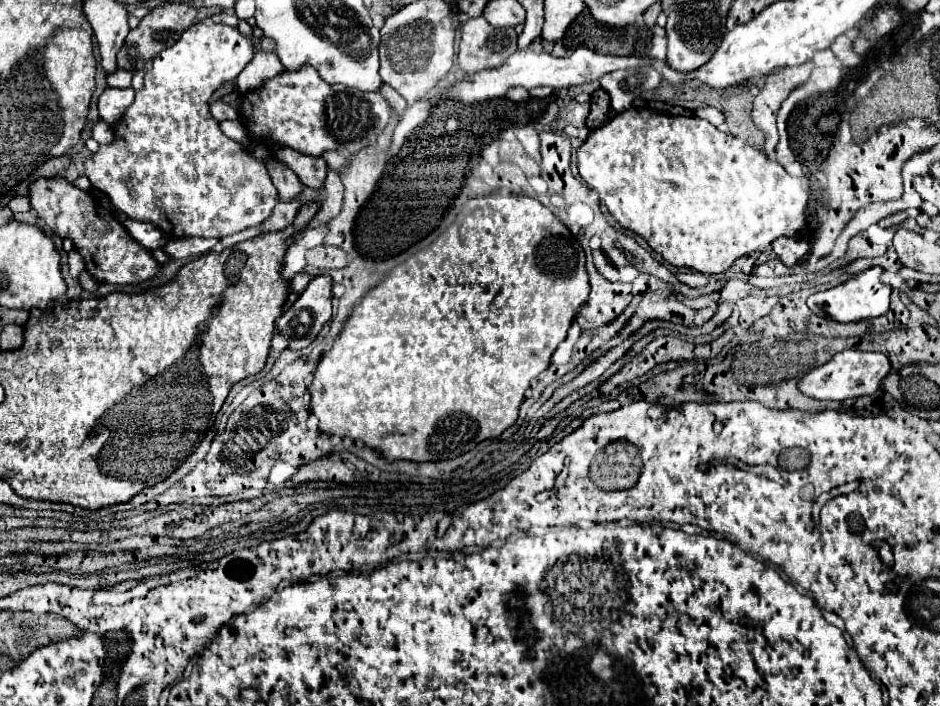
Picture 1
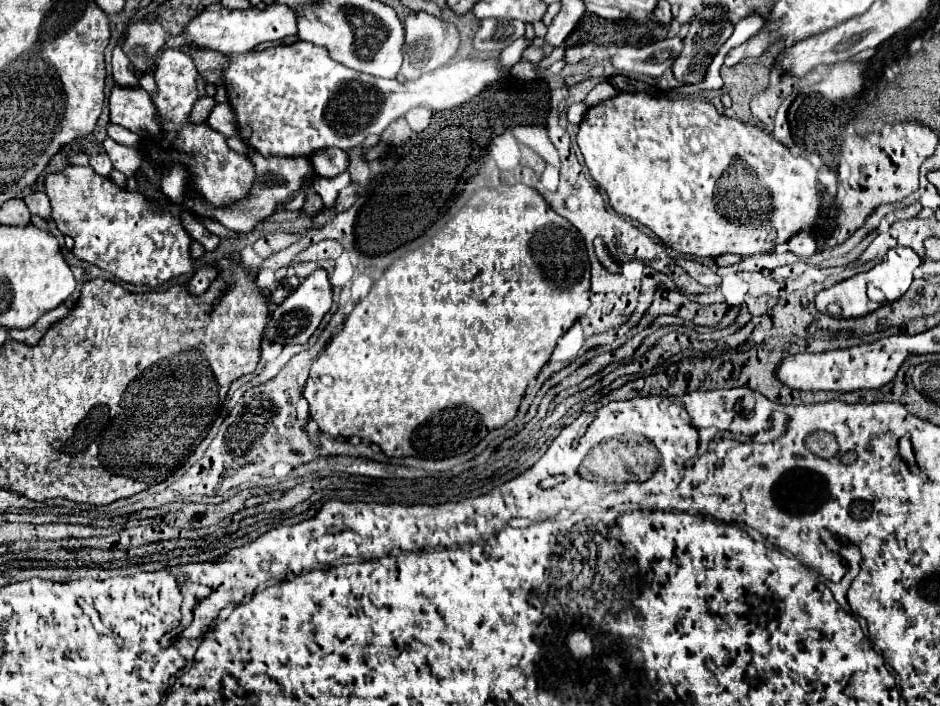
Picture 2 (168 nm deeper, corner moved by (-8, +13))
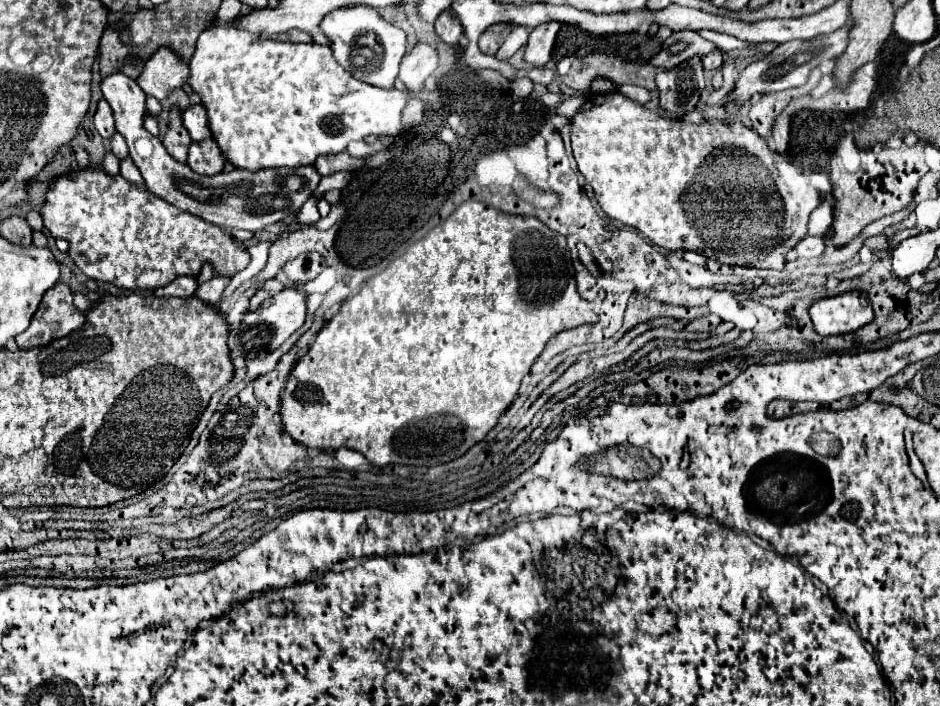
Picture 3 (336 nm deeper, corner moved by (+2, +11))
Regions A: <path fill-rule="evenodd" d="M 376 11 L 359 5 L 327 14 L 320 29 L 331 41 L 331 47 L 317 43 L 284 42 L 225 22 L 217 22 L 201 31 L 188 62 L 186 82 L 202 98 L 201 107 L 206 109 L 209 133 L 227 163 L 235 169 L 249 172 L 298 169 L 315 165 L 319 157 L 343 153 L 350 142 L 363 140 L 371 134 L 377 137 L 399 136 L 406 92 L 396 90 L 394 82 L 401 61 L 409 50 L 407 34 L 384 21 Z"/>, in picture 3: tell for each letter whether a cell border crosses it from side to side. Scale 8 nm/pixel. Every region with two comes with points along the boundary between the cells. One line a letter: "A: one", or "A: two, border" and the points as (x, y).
A: two, border (331, 47), (334, 58), (356, 78), (381, 88), (393, 88)

